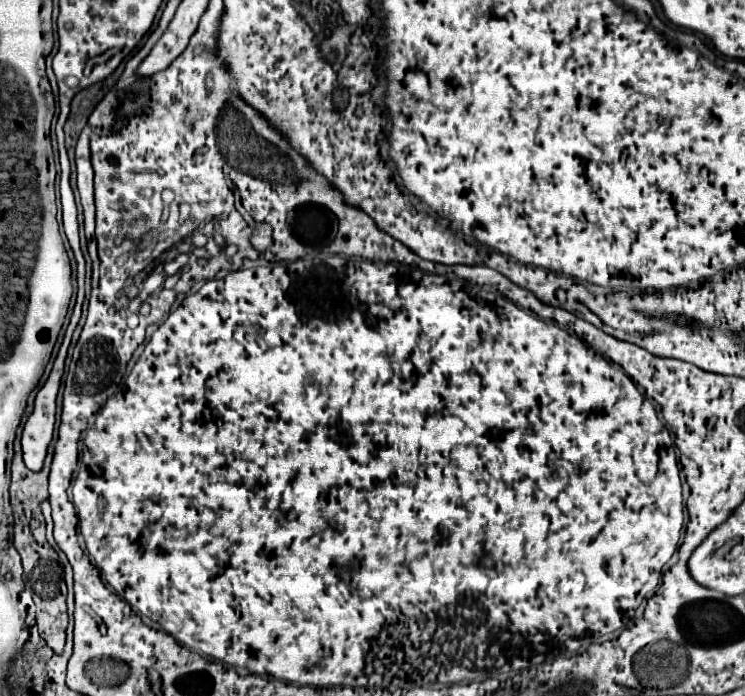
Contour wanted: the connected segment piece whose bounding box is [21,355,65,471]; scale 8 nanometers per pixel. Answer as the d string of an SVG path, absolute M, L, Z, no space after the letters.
M57 355L51 375L35 397L35 409L23 425L21 447L23 447L23 463L31 471L41 469L41 461L45 461L47 449L51 443L51 429L55 417L55 397L59 391L59 381L63 375L65 357Z

